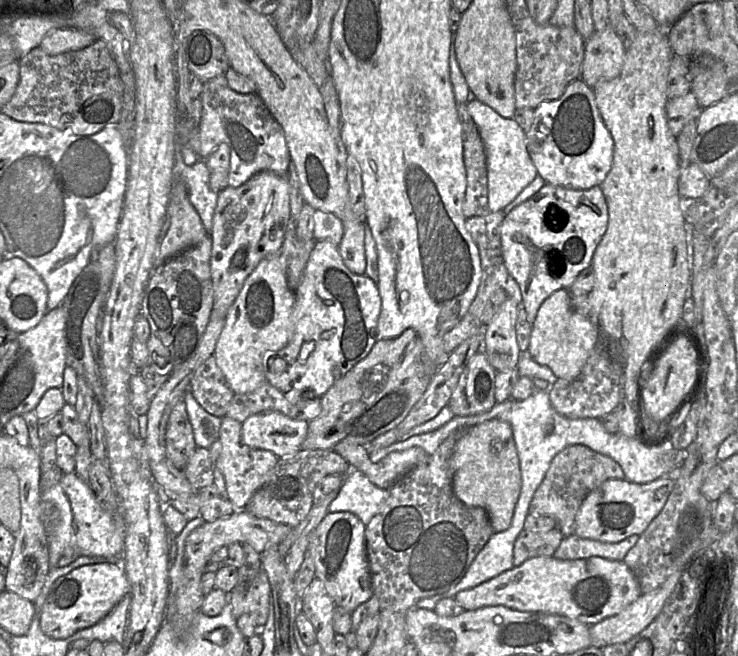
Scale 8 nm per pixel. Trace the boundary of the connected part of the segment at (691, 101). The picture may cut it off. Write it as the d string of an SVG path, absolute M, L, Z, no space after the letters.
M689 92L680 97L668 99L665 110L668 127L671 133L677 137L689 121L697 120L702 108L695 95Z

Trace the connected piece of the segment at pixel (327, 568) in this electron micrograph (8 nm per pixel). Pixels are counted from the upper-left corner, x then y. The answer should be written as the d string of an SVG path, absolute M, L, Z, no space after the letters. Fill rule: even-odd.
M328 512L309 537L307 552L315 565L315 577L322 580L334 603L352 613L373 594L366 557L366 526L351 512Z

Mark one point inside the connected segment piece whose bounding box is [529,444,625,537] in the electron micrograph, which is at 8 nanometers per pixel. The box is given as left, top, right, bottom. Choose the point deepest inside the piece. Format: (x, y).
(577, 470)

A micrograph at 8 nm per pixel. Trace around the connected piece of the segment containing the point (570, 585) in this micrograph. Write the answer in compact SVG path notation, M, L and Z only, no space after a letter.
M542 556L530 558L488 581L462 590L454 599L466 611L501 605L521 612L566 616L593 626L620 613L641 595L639 582L624 561L601 557L559 560Z

